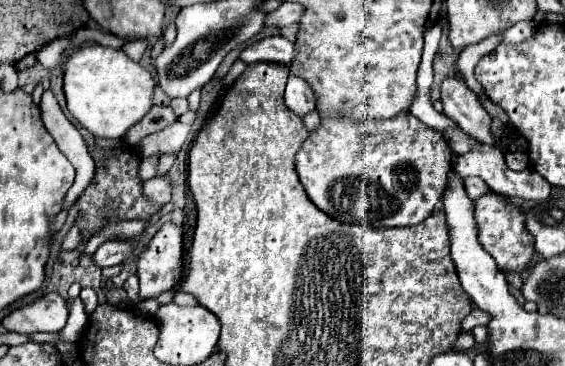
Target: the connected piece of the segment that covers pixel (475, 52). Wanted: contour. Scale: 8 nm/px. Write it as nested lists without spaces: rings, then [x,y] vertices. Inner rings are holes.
[[[497,35],[497,37],[489,37],[489,39],[485,39],[485,41],[479,41],[477,45],[469,45],[469,47],[465,47],[465,49],[461,51],[461,55],[459,55],[459,59],[457,59],[457,67],[459,67],[461,75],[463,75],[463,79],[467,81],[467,85],[469,85],[477,95],[485,95],[485,93],[483,93],[481,85],[477,83],[477,79],[473,77],[473,67],[477,65],[477,61],[479,61],[483,55],[487,55],[489,51],[493,51],[493,49],[501,43],[501,39],[503,39],[503,35]]]

